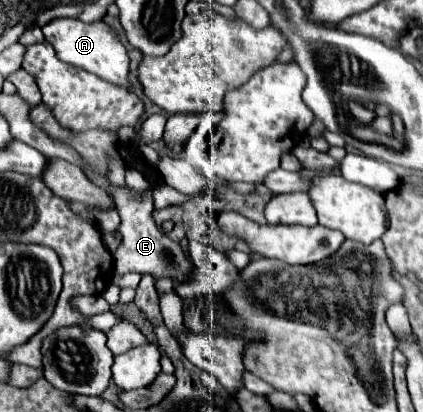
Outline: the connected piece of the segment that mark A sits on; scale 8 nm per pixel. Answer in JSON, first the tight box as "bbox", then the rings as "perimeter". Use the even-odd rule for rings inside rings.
{"bbox":[42,18,130,90],"perimeter":[[[62,18],[62,20],[52,20],[48,26],[42,26],[42,32],[44,32],[44,38],[56,48],[56,54],[60,60],[70,62],[72,66],[84,68],[110,84],[130,90],[130,80],[128,80],[130,58],[124,46],[120,44],[116,32],[104,20],[98,20],[94,24],[82,24],[82,20]]]}

